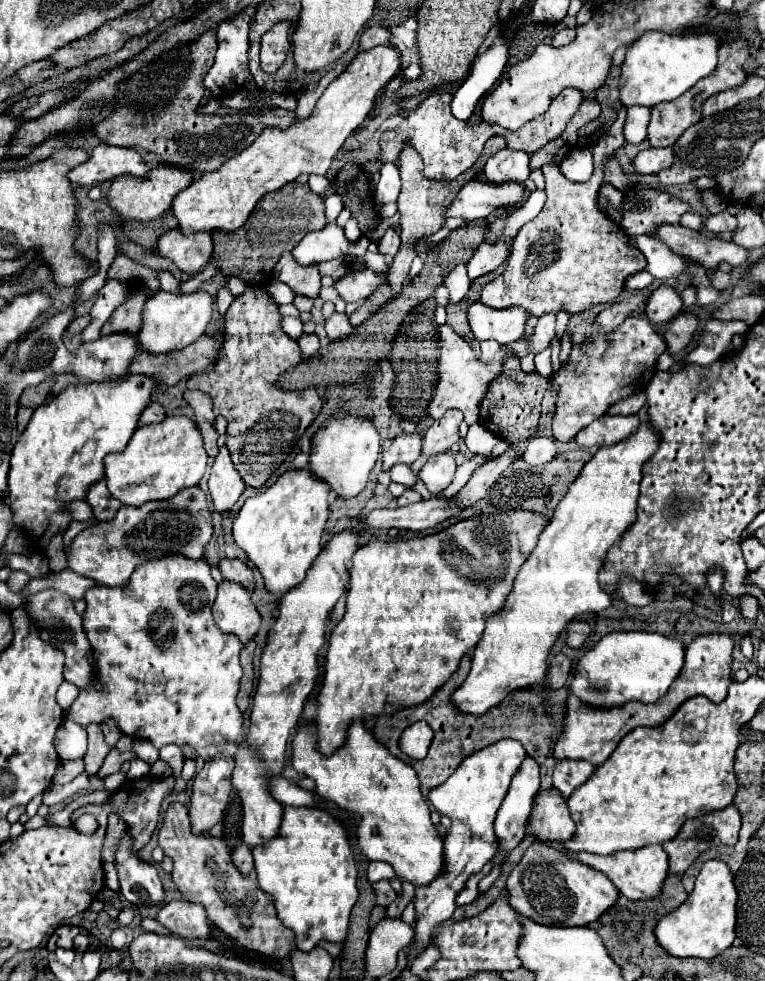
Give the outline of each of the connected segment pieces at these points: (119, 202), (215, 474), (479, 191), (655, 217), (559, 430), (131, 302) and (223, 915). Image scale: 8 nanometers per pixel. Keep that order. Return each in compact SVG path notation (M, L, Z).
M165 164L155 166L149 176L137 180L135 176L121 176L111 182L111 188L107 192L107 202L109 206L121 214L127 220L139 220L139 222L149 222L159 218L169 210L169 204L173 196L177 196L181 190L185 190L193 182L193 176L189 172L177 172L177 168L165 168Z
M223 446L211 466L211 476L209 476L209 492L215 510L225 512L233 508L233 504L239 500L243 490L245 490L245 482L237 474L229 450Z
M471 180L457 194L447 212L447 218L461 216L467 220L485 220L497 210L519 208L523 202L525 186L519 182L493 184L485 180Z
M613 154L605 160L603 184L611 184L611 186L617 188L625 198L635 200L633 208L629 208L629 210L623 212L623 222L621 222L621 228L623 228L625 232L629 232L629 236L635 236L635 234L653 236L659 226L663 226L663 224L679 224L681 216L691 210L691 206L689 206L687 202L683 202L683 200L679 200L679 198L675 198L675 196L671 196L671 194L667 194L667 192L651 186L651 184L631 182L631 180L629 180L629 174L623 172L619 160L617 160Z
M627 316L625 322L613 332L602 334L594 322L586 321L575 328L575 348L571 350L569 362L553 374L557 390L557 410L553 418L553 438L569 442L579 430L601 418L605 410L637 392L643 392L655 374L655 362L665 352L665 342L655 334L645 316Z
M143 288L141 292L129 296L113 314L111 318L103 324L101 328L101 336L109 336L109 334L137 334L137 328L141 326L141 308L143 308L143 302L149 294L153 294L151 290Z
M175 804L167 810L165 822L159 830L159 846L165 856L173 860L173 882L185 900L201 904L207 910L209 920L229 938L233 938L239 948L259 952L263 956L283 960L291 954L295 946L293 930L285 928L277 918L275 904L269 894L265 894L255 880L243 876L231 862L227 844L221 838L209 836L209 832L195 834L191 828L189 812L185 806Z

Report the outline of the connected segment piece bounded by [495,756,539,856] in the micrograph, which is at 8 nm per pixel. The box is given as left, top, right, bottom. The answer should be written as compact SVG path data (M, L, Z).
M525 758L517 776L513 776L511 788L497 812L495 836L499 840L499 850L503 856L509 856L513 848L525 838L525 828L529 822L529 812L533 800L539 792L539 764Z

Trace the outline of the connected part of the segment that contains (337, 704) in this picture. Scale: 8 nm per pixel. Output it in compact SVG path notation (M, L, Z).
M525 510L481 514L457 522L439 534L399 542L375 540L355 552L347 610L331 634L325 680L313 718L317 726L317 748L323 756L331 756L345 744L347 728L353 722L369 722L381 714L391 716L403 708L425 704L449 680L459 668L461 656L477 646L485 628L483 620L503 606L519 568L529 558L545 524L547 520L541 514L529 514Z

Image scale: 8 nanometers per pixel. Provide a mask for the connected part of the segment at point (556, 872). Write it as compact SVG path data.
M533 842L507 878L509 904L519 914L547 926L587 926L601 918L619 898L613 882L601 872L565 856L545 842Z

